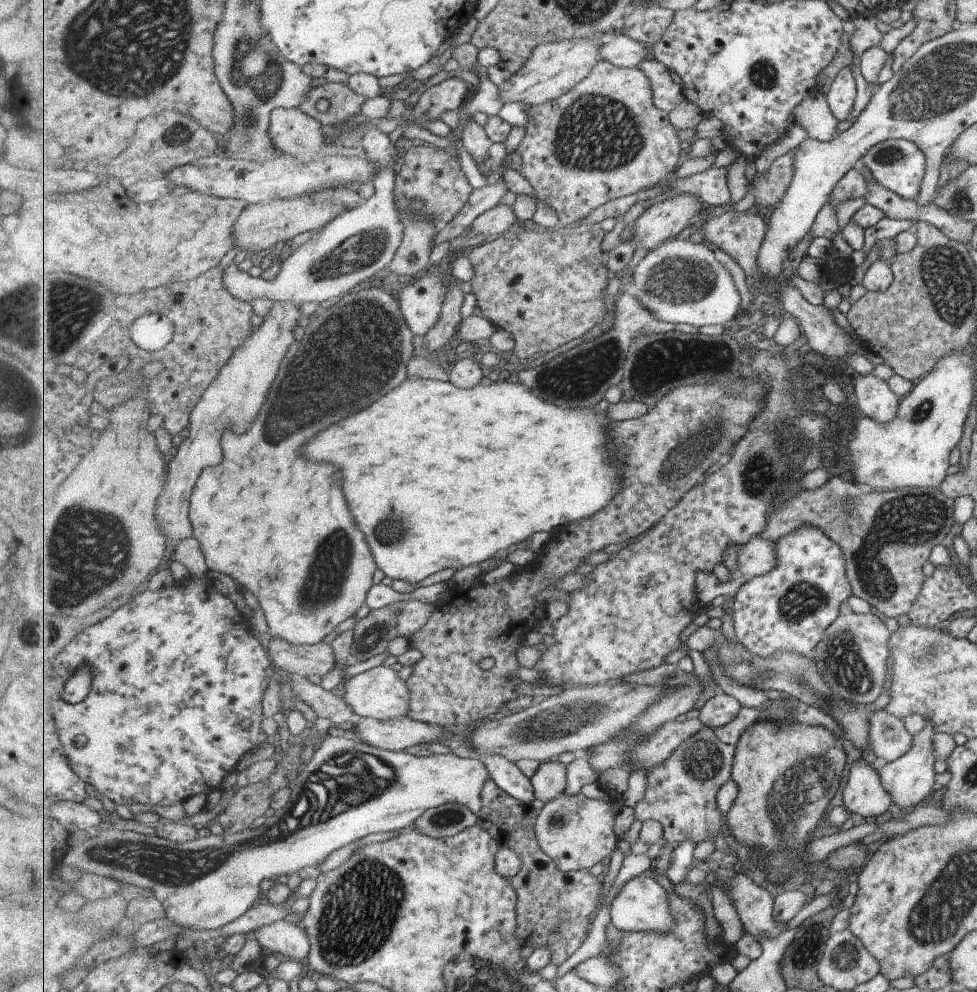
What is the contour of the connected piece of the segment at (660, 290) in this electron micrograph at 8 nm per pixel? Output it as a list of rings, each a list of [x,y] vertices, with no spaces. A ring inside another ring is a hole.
[[[674,237],[655,249],[649,251],[645,258],[636,267],[628,283],[630,290],[642,301],[644,306],[660,321],[666,323],[684,322],[692,326],[706,326],[708,324],[721,324],[725,327],[732,323],[732,320],[742,313],[742,294],[734,282],[734,276],[727,266],[713,251],[713,246],[707,242],[698,243],[692,238]]]

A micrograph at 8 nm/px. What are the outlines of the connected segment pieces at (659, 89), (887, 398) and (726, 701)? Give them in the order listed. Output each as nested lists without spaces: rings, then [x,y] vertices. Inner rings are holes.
[[[650,56],[644,59],[638,67],[644,69],[651,78],[655,101],[659,107],[666,112],[672,112],[684,102],[686,96],[683,84],[674,82],[672,70],[667,64]]]
[[[857,374],[854,378],[853,386],[853,403],[855,404],[856,411],[860,413],[862,417],[872,417],[883,423],[893,420],[902,398],[892,392],[886,381],[872,374]]]
[[[719,691],[701,709],[700,720],[706,727],[719,729],[732,724],[742,712],[743,707],[735,696]]]

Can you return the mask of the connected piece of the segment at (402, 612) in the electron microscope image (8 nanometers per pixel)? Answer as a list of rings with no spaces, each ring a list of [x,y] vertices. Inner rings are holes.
[[[404,600],[398,607],[398,632],[410,639],[430,619],[436,606],[419,600]]]

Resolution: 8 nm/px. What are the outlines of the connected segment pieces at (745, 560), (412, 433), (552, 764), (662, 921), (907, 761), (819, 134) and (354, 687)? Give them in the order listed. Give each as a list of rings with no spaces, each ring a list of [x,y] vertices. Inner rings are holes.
[[[754,537],[742,548],[738,558],[739,573],[749,577],[768,574],[777,567],[777,542]]]
[[[510,372],[499,377],[493,385],[482,383],[473,389],[463,389],[456,386],[451,380],[425,379],[422,377],[408,378],[407,381],[368,406],[358,414],[350,416],[350,420],[342,420],[324,432],[318,438],[310,440],[304,448],[304,456],[314,462],[334,462],[346,480],[346,496],[348,504],[354,512],[356,522],[360,522],[372,550],[377,558],[379,568],[392,579],[405,580],[408,583],[424,582],[428,576],[444,570],[461,566],[472,566],[490,560],[492,556],[499,555],[502,550],[508,550],[511,544],[518,544],[528,540],[530,536],[539,542],[558,528],[569,526],[574,521],[589,520],[589,518],[605,509],[614,500],[616,493],[623,483],[623,466],[628,457],[620,457],[613,448],[613,437],[607,432],[612,420],[604,420],[606,412],[610,410],[610,402],[602,401],[593,409],[565,409],[551,402],[542,400],[534,391],[514,378]]]
[[[552,759],[541,765],[532,780],[537,798],[548,804],[569,787],[569,765],[560,759]]]
[[[653,872],[640,875],[625,884],[611,902],[612,923],[622,931],[662,931],[669,933],[675,929],[677,917],[673,912],[666,888],[654,880]]]
[[[926,719],[926,727],[920,734],[914,735],[912,748],[903,757],[891,763],[879,764],[877,773],[881,778],[882,786],[891,796],[893,801],[893,812],[906,808],[909,813],[916,805],[922,805],[927,802],[928,798],[934,794],[934,784],[936,772],[934,763],[936,762],[933,755],[932,735],[936,733],[933,730],[933,724]]]
[[[816,93],[805,98],[793,112],[795,124],[802,126],[808,136],[819,141],[829,141],[835,134],[839,120],[833,115],[824,94]]]
[[[382,665],[348,680],[344,698],[356,712],[356,717],[372,717],[381,721],[388,721],[390,718],[400,719],[408,715],[411,710],[412,693],[409,689],[409,683],[398,676],[398,671]]]

